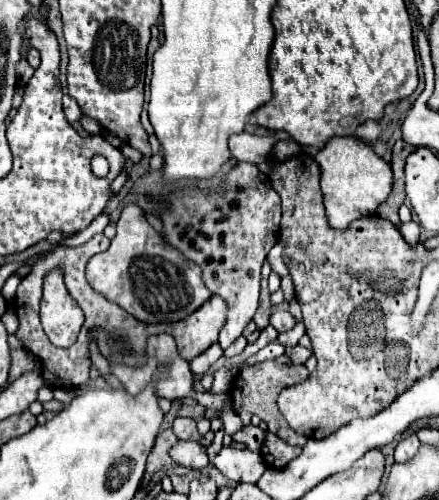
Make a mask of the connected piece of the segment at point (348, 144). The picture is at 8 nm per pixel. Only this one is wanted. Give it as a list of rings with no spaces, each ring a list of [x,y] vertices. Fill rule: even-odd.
[[[355,135],[331,137],[327,145],[315,155],[321,167],[321,193],[323,207],[327,211],[327,221],[331,227],[347,229],[355,219],[365,219],[367,215],[375,215],[377,207],[389,197],[393,187],[393,171],[391,165],[377,157],[363,139]]]

